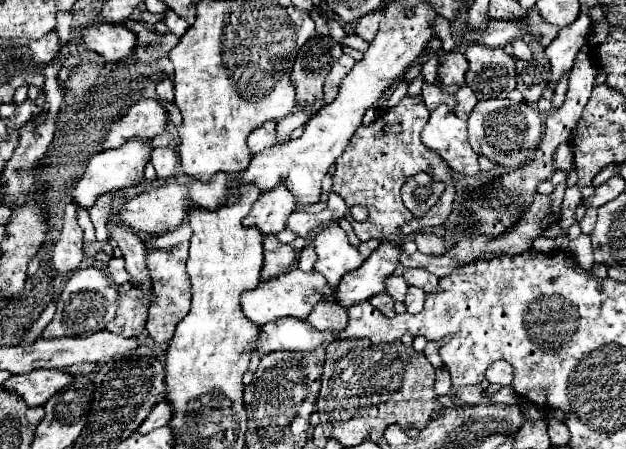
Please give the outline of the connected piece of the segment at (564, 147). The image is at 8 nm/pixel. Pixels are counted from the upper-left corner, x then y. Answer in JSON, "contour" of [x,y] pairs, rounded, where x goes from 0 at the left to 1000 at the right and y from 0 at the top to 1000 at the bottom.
{"contour":[[[896,321],[887,343],[887,374],[890,379],[915,379],[915,339],[909,321]]]}

